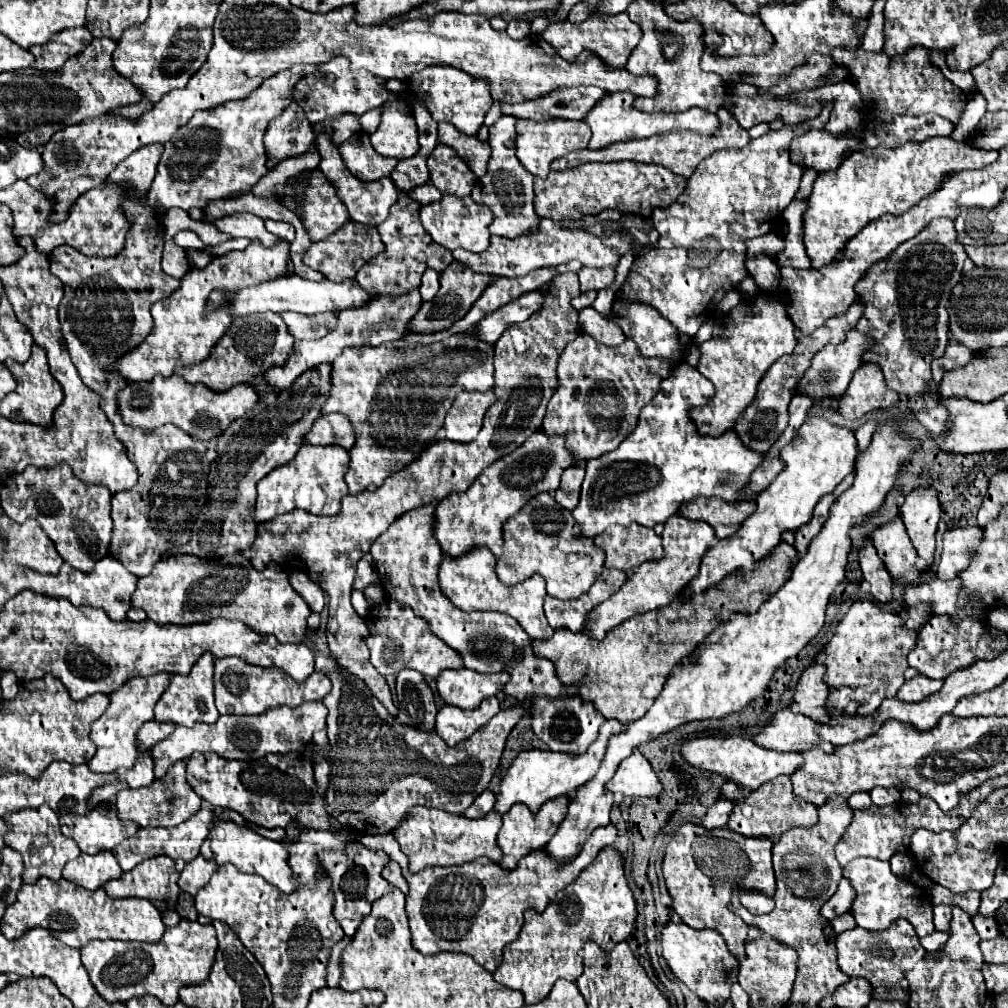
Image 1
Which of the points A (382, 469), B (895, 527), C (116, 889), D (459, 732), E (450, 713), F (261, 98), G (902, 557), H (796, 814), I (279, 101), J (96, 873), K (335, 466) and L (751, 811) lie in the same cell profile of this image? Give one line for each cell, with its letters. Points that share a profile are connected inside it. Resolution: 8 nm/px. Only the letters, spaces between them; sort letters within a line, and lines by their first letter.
A
B G
C
D E
F I
H L
J
K

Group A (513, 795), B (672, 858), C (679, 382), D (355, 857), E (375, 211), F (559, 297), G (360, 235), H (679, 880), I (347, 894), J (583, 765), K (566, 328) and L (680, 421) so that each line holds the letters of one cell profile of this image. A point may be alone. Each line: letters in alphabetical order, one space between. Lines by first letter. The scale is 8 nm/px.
A J
B H
C L
D I
E
F K
G

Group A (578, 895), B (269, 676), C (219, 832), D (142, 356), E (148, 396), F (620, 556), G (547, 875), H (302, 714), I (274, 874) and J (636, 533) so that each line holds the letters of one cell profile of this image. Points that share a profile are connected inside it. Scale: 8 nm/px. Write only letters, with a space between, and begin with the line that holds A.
A
B
C I
D
E
F J
G
H

